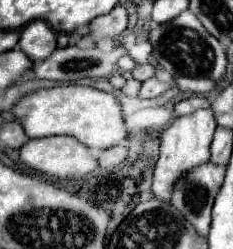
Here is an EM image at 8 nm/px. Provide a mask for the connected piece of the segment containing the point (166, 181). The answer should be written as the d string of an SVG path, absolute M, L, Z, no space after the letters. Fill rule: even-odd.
M203 109L203 111L195 111L193 115L177 117L173 121L173 125L163 131L163 135L161 135L161 155L159 155L159 161L155 165L153 185L151 185L151 191L157 199L171 201L173 183L177 183L181 179L181 175L185 175L185 171L191 171L193 167L199 167L201 163L209 161L209 145L211 145L215 129L217 129L217 125L215 125L215 119L213 119L213 111Z

